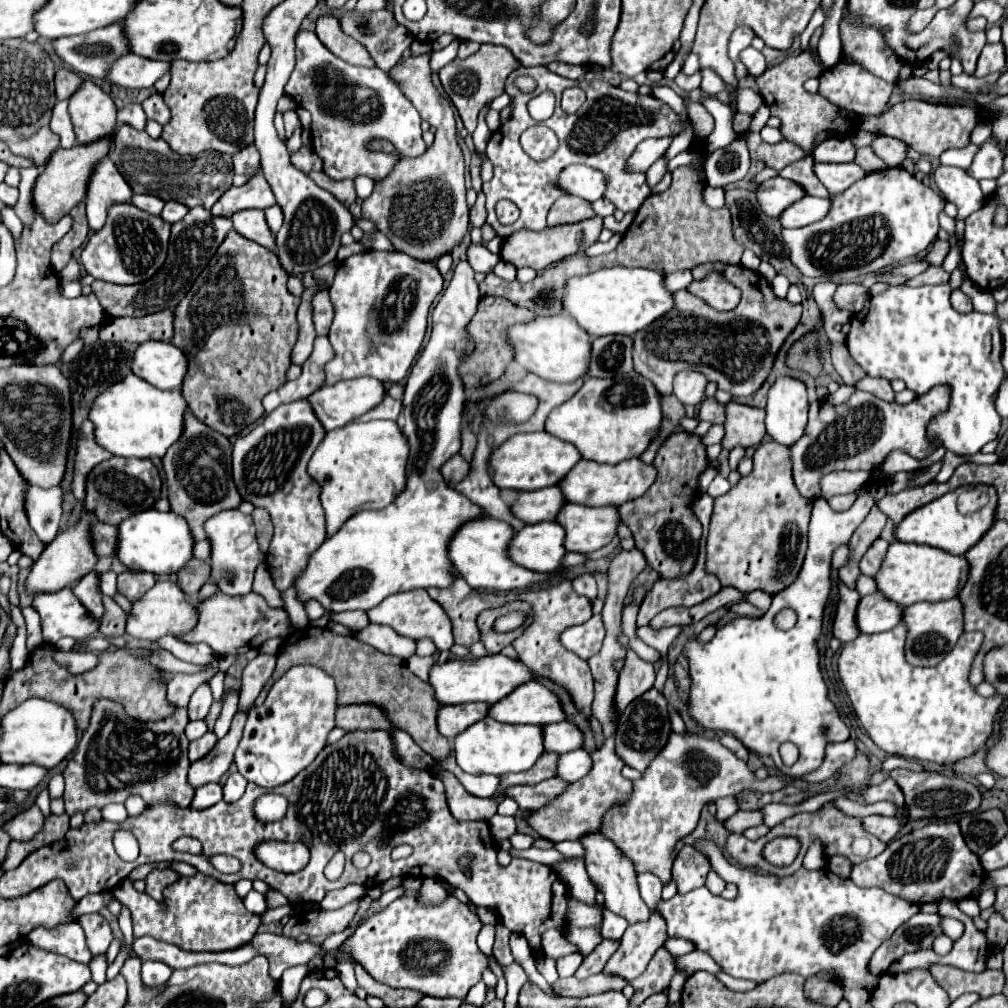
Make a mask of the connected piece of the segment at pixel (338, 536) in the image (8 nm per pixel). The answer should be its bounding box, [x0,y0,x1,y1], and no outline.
[294,262,484,612]

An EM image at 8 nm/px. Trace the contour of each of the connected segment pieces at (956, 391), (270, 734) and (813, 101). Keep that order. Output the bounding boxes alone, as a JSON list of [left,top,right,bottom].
[[846,286,1004,456],[234,666,336,788],[756,52,860,152]]

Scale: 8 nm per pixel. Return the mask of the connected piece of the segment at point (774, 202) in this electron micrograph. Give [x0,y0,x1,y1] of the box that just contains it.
[756,176,806,216]

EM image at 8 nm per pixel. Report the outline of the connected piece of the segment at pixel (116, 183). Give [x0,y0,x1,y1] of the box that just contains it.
[86,158,132,230]

